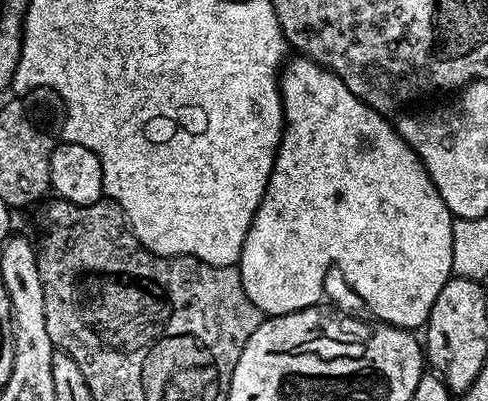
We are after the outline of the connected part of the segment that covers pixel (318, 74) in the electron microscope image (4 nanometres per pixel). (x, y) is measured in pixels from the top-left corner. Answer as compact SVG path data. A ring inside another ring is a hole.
M296 58L289 68L281 71L280 100L284 103L284 132L280 136L280 145L276 151L276 161L268 179L262 202L250 222L250 230L246 234L246 242L242 246L242 254L238 261L242 286L246 290L246 298L258 306L258 310L268 316L281 316L291 312L301 312L304 308L314 308L321 303L324 296L324 279L328 276L332 264L344 275L344 280L356 291L356 296L373 312L375 319L381 324L392 324L396 328L420 330L427 325L428 315L434 306L434 298L438 298L438 290L446 286L453 275L452 270L452 211L442 202L442 194L434 186L426 166L418 158L418 154L400 136L395 127L387 124L385 117L366 106L332 72L327 72L320 64L307 58Z

